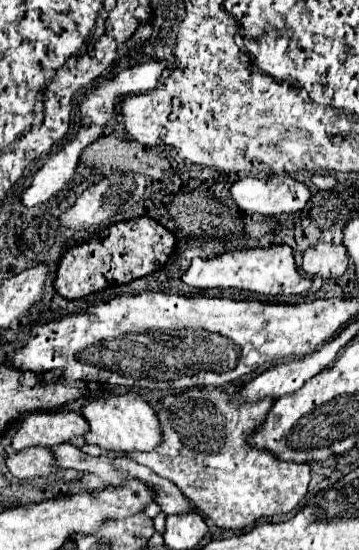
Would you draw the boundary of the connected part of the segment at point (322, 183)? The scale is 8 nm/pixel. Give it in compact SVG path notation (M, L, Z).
M316 172L312 177L312 182L320 190L335 190L336 178L332 178L330 173Z

